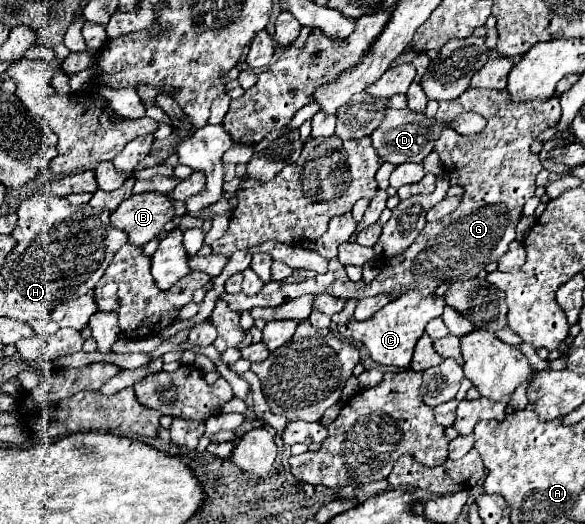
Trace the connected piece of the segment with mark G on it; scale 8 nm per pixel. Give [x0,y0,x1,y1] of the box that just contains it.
[221,88,559,312]

